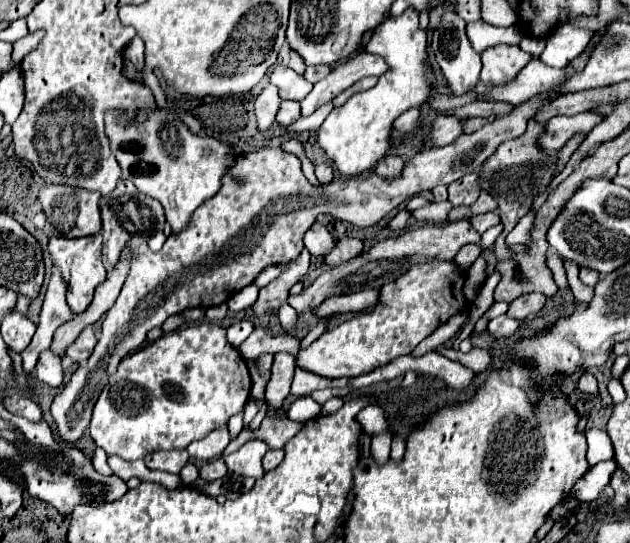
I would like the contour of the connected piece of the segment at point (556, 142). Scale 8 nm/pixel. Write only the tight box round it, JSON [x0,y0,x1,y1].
[538,112,602,152]

